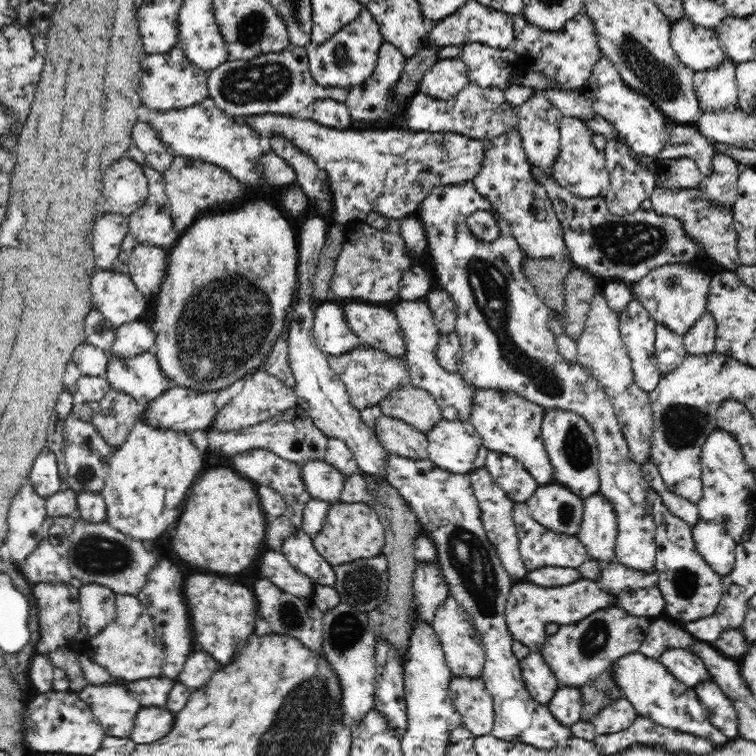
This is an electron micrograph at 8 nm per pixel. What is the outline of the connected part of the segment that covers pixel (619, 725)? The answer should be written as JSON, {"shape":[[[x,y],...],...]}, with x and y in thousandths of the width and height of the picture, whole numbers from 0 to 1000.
{"shape":[[[825,922],[799,935],[784,951],[791,972],[820,968],[832,962],[845,948],[839,934]]]}

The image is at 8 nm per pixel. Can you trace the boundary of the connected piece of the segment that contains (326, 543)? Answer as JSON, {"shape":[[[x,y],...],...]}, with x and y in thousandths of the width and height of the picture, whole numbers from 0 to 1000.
{"shape":[[[444,664],[437,669],[426,701],[411,713],[418,729],[434,745],[450,749],[474,738],[495,738],[504,733],[511,708],[500,679],[487,664],[468,667]]]}

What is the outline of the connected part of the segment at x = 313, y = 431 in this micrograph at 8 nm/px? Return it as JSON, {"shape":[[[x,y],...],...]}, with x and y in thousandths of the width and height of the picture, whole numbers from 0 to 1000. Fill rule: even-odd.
{"shape":[[[393,534],[354,556],[317,570],[288,571],[272,569],[275,595],[291,595],[294,601],[310,603],[329,595],[352,594],[370,606],[399,615],[411,608],[430,608],[435,579],[415,562],[415,556]]]}

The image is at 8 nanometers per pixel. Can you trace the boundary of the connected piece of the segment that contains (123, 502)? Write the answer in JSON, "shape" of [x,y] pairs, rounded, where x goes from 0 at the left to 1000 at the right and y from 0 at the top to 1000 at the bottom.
{"shape":[[[183,552],[167,582],[149,591],[140,638],[130,651],[140,663],[140,690],[172,713],[209,712],[220,696],[238,685],[267,611],[270,598],[262,595],[247,571],[216,569]]]}

